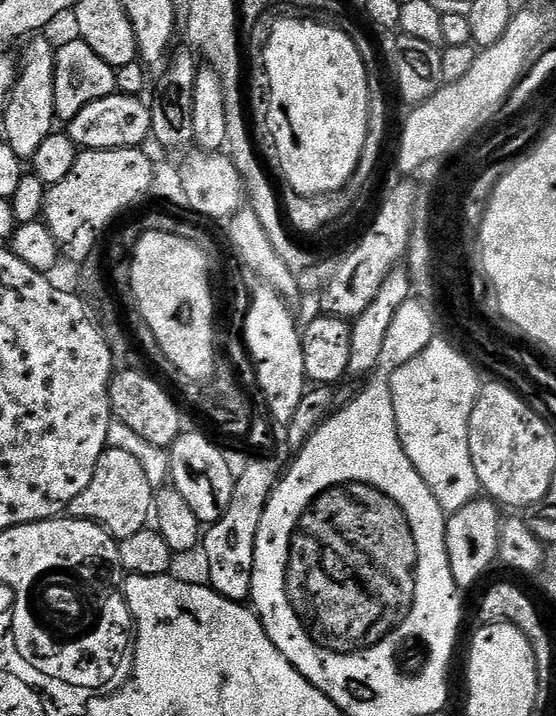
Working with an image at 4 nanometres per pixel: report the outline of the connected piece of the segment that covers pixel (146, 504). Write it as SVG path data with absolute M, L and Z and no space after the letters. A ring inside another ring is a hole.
M107 447L98 458L98 466L94 466L94 478L90 478L90 486L70 502L66 510L73 520L89 520L101 524L116 541L130 538L130 534L145 531L147 522L154 512L154 486L150 478L146 478L146 470L142 470L142 462L134 458L134 454L126 454L126 450Z

